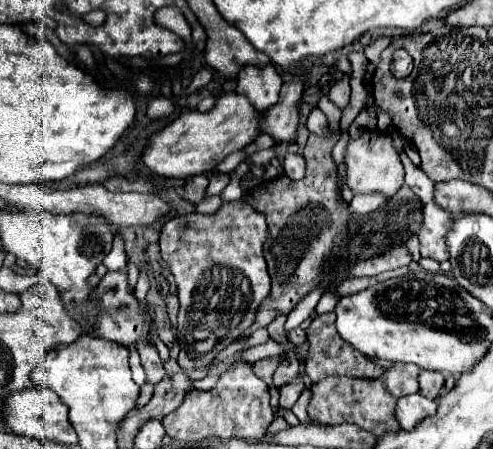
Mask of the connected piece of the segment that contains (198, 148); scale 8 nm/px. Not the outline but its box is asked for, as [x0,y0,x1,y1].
[143,93,263,179]

